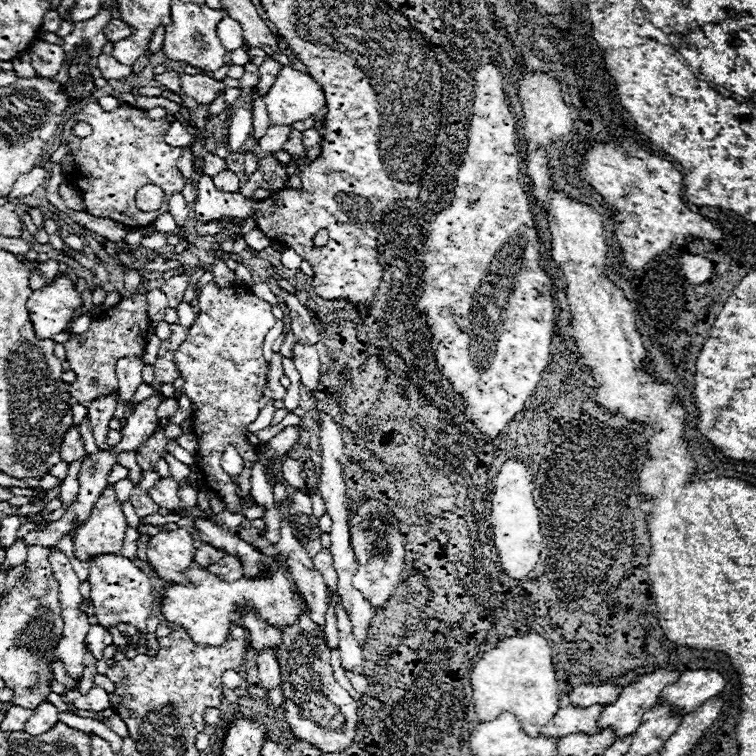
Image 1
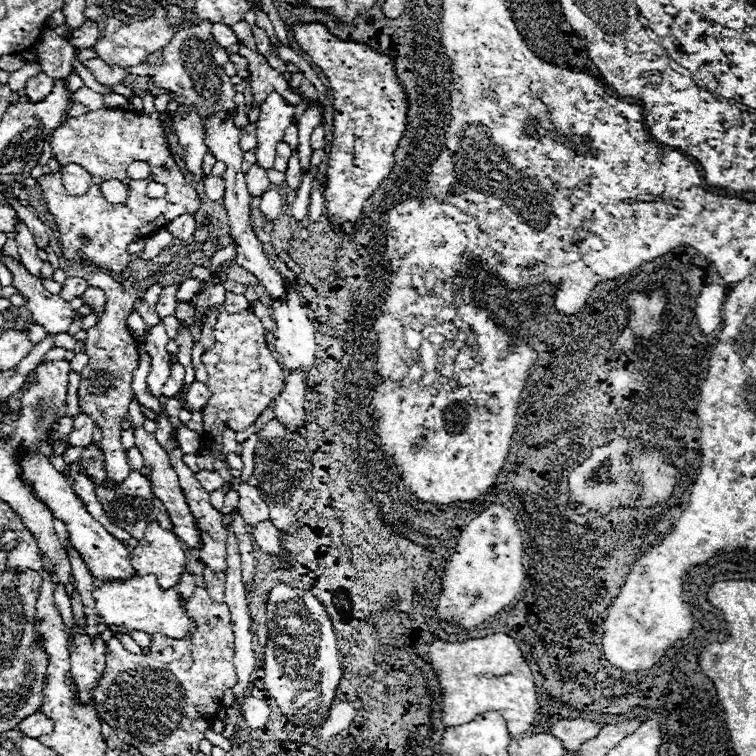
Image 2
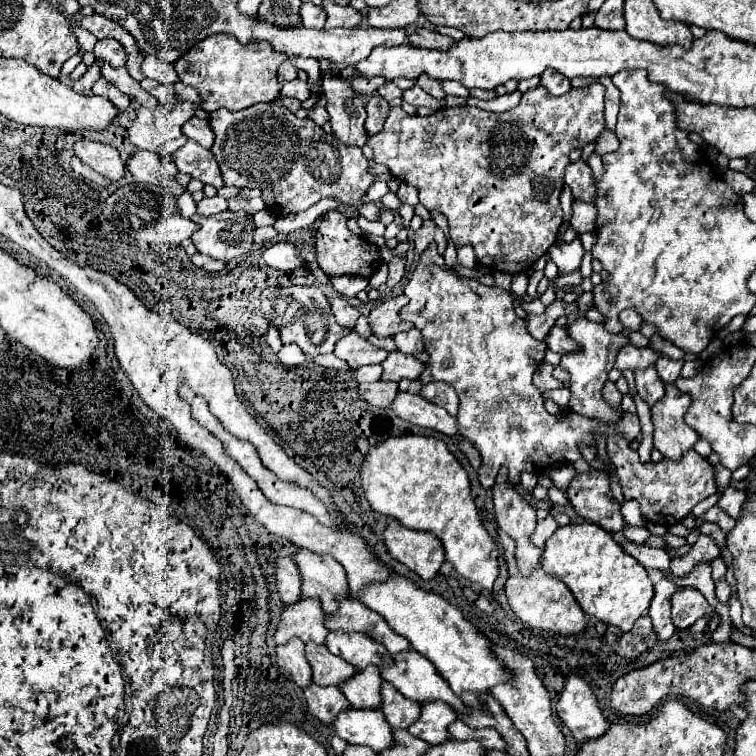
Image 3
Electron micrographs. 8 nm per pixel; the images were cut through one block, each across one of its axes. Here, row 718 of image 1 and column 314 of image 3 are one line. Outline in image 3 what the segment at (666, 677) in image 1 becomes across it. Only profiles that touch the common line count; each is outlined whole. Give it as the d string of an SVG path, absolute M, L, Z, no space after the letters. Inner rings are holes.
M300 598L300 602L282 608L274 640L276 644L286 644L292 636L298 636L302 642L324 644L328 630L322 622L324 612L320 608L320 602L314 598Z

